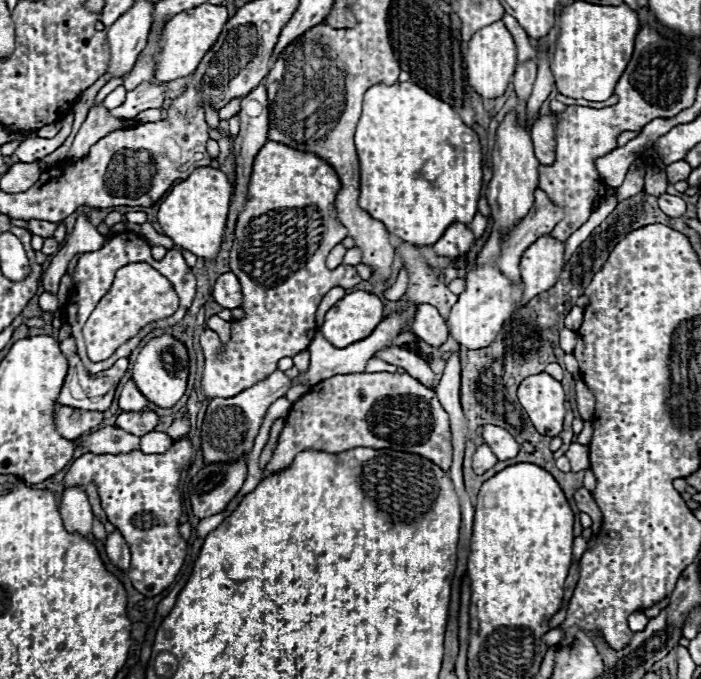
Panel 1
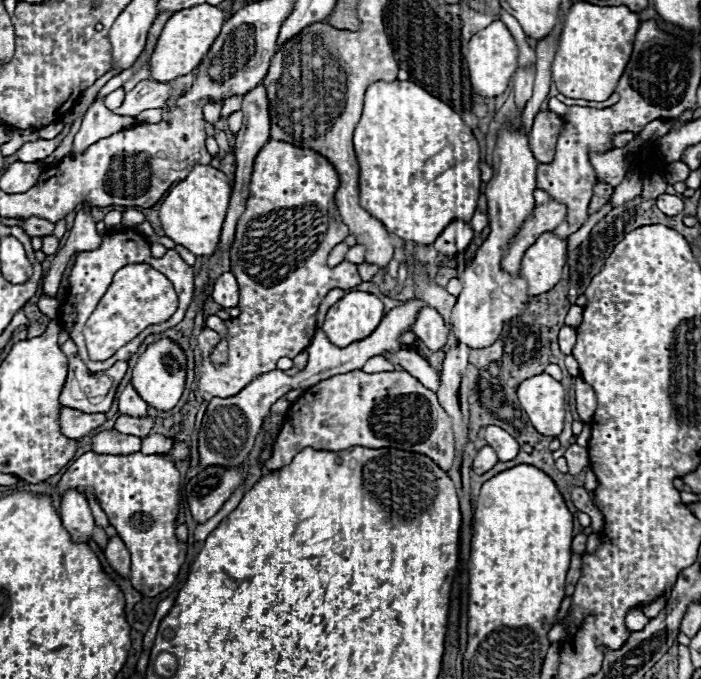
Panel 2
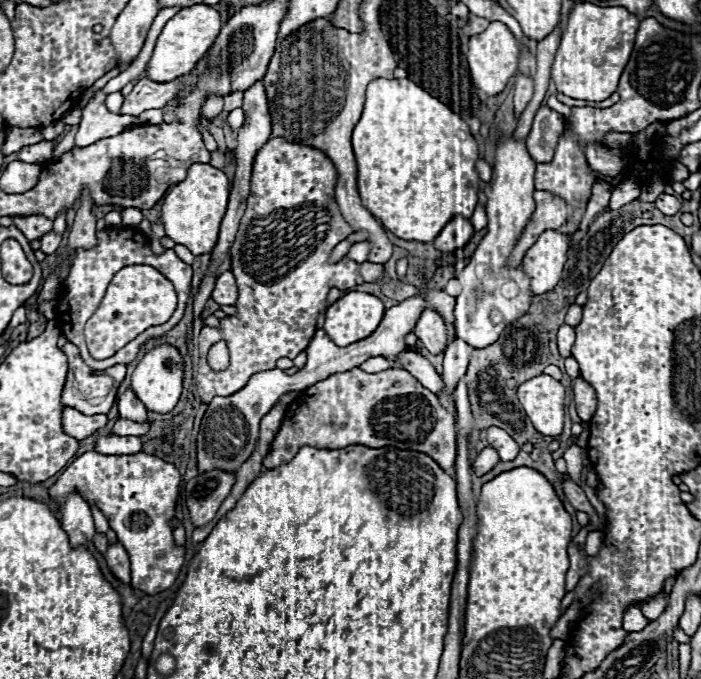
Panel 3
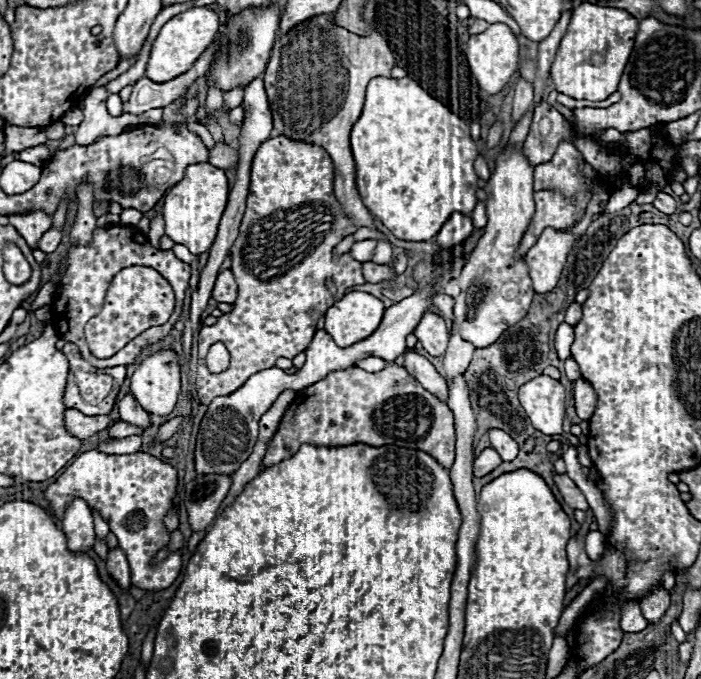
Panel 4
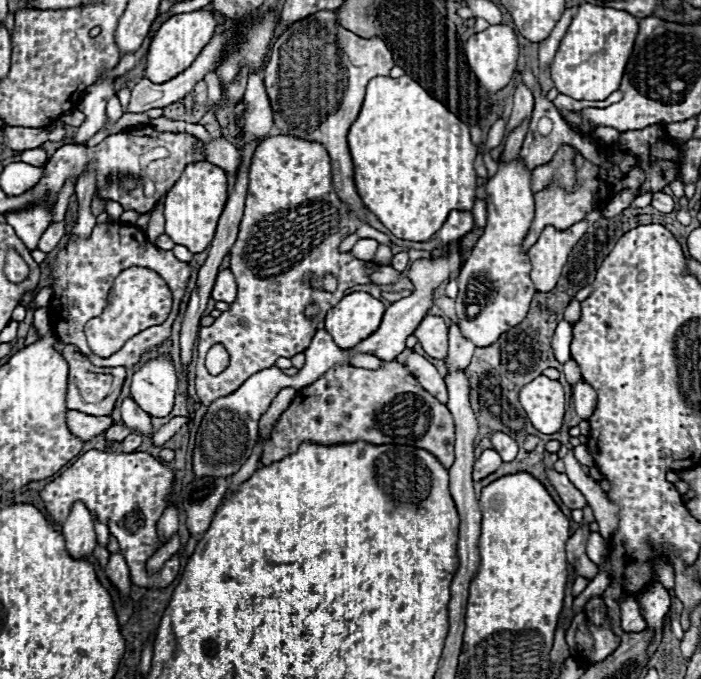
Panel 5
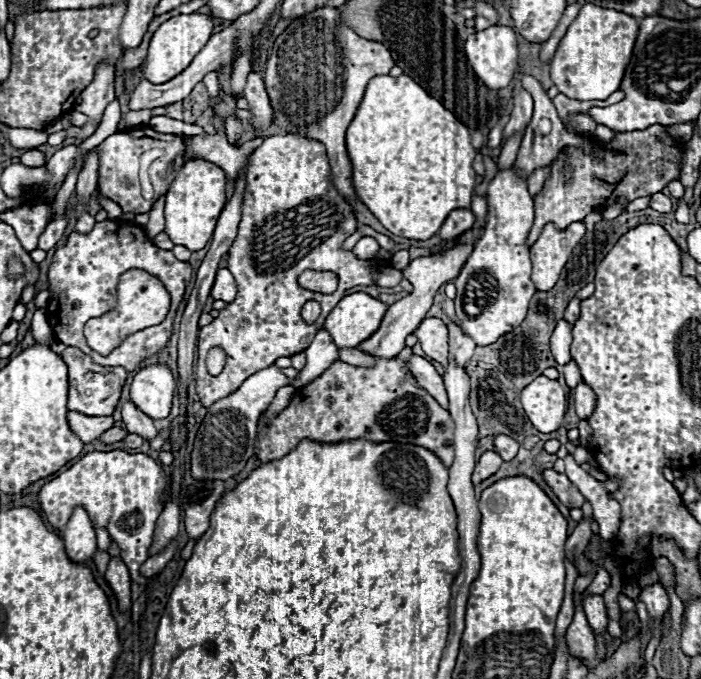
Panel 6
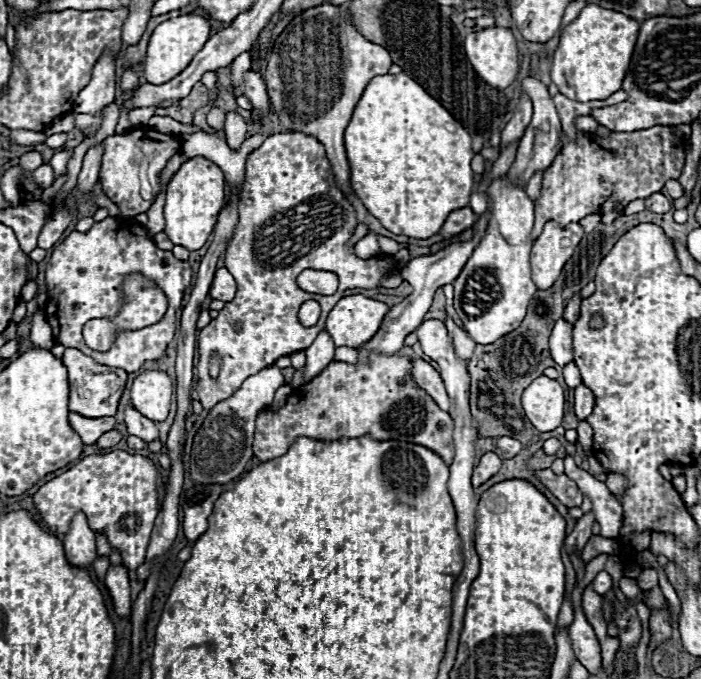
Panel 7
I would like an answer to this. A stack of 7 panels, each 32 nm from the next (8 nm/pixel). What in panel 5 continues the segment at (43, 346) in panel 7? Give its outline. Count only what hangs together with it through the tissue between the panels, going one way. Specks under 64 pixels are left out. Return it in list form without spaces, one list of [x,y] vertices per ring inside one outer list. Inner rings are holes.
[[[38,308],[34,312],[34,328],[38,338],[44,338],[50,332],[50,322],[48,322],[48,310],[46,308]]]

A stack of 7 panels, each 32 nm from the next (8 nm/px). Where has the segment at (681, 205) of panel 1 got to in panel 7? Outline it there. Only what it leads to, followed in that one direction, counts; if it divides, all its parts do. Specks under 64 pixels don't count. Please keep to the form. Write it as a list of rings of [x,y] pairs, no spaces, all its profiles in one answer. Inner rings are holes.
[[[656,192],[656,194],[652,194],[652,196],[648,196],[648,198],[644,200],[644,206],[646,206],[646,210],[650,210],[650,212],[664,214],[664,212],[668,212],[668,210],[672,208],[672,200],[666,198],[664,194]]]

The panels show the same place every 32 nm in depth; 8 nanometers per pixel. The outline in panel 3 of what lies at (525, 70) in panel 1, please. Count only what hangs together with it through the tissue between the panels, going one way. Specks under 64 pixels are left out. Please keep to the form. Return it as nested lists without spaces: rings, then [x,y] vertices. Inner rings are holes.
[[[518,74],[514,84],[514,118],[520,118],[530,100],[532,100],[532,78]]]

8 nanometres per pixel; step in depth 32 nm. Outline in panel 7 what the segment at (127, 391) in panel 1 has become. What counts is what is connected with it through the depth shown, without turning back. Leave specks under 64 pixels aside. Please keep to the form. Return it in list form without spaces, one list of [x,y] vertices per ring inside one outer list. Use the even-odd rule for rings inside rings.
[[[128,406],[124,410],[124,422],[126,422],[126,428],[132,436],[138,436],[142,438],[144,442],[154,442],[158,440],[158,428],[152,420],[140,416],[140,412],[136,412],[132,406]]]

